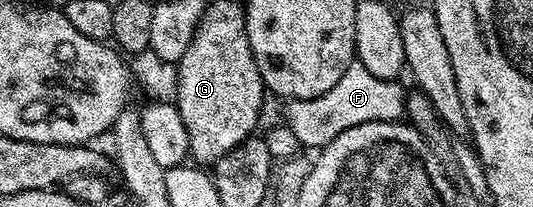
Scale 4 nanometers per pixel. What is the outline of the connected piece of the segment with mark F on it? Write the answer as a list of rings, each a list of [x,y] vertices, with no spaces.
[[[356,59],[351,66],[325,91],[325,95],[317,95],[313,99],[290,99],[283,109],[282,120],[299,140],[300,146],[322,150],[324,145],[337,139],[341,131],[349,131],[349,127],[357,127],[361,123],[374,121],[399,121],[404,116],[406,107],[405,89],[399,86],[398,80],[377,78],[367,71]]]

